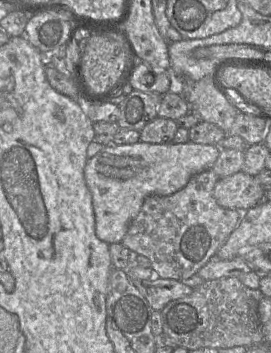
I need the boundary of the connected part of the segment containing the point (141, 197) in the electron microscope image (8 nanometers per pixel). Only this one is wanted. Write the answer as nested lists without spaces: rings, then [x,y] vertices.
[[[134,144],[108,145],[88,159],[84,176],[92,195],[97,237],[107,244],[120,243],[131,221],[150,195],[169,196],[184,188],[196,174],[211,169],[221,148],[196,144]]]

